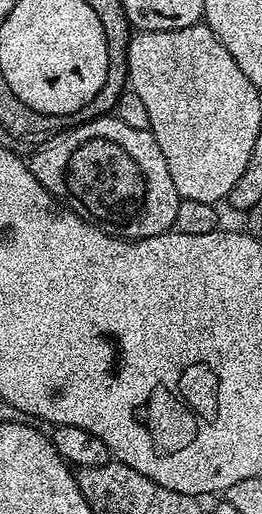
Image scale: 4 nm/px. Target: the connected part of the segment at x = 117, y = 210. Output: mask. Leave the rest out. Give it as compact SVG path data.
M115 117L91 119L62 130L60 135L45 140L36 148L33 156L28 156L29 171L58 201L70 207L77 215L97 224L98 227L123 239L146 239L174 230L175 212L181 204L181 194L171 181L167 161L155 141L152 131L131 129Z

